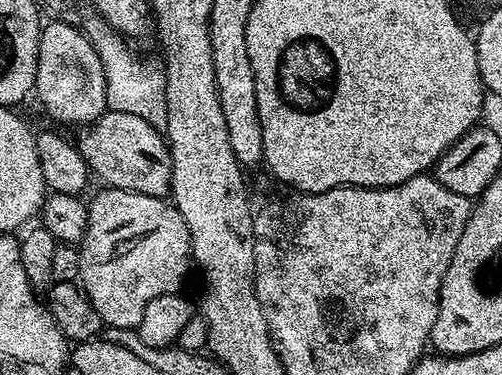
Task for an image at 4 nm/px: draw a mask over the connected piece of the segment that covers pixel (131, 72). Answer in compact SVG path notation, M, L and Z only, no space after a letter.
M93 16L84 25L84 33L100 56L100 64L104 68L106 81L106 105L116 112L128 112L128 116L140 116L140 120L148 120L160 131L165 131L168 120L168 104L166 103L166 84L161 73L158 74L146 62L141 62L134 55L129 41L100 16Z

